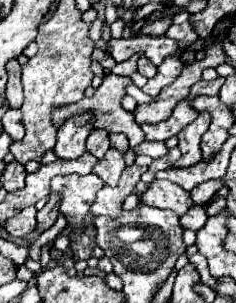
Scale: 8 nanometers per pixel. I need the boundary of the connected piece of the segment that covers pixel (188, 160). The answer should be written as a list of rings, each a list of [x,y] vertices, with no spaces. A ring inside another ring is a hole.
[[[199,114],[187,128],[183,128],[183,132],[177,134],[181,158],[175,162],[173,168],[189,168],[199,162],[199,142],[209,126],[209,120],[211,118],[207,118],[207,114]]]

